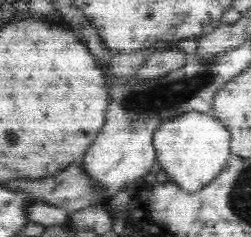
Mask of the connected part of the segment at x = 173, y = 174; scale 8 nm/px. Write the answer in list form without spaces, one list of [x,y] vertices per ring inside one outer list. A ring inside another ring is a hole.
[[[188,112],[165,121],[154,132],[156,159],[182,191],[194,193],[208,185],[226,167],[230,152],[230,132],[212,113]]]

